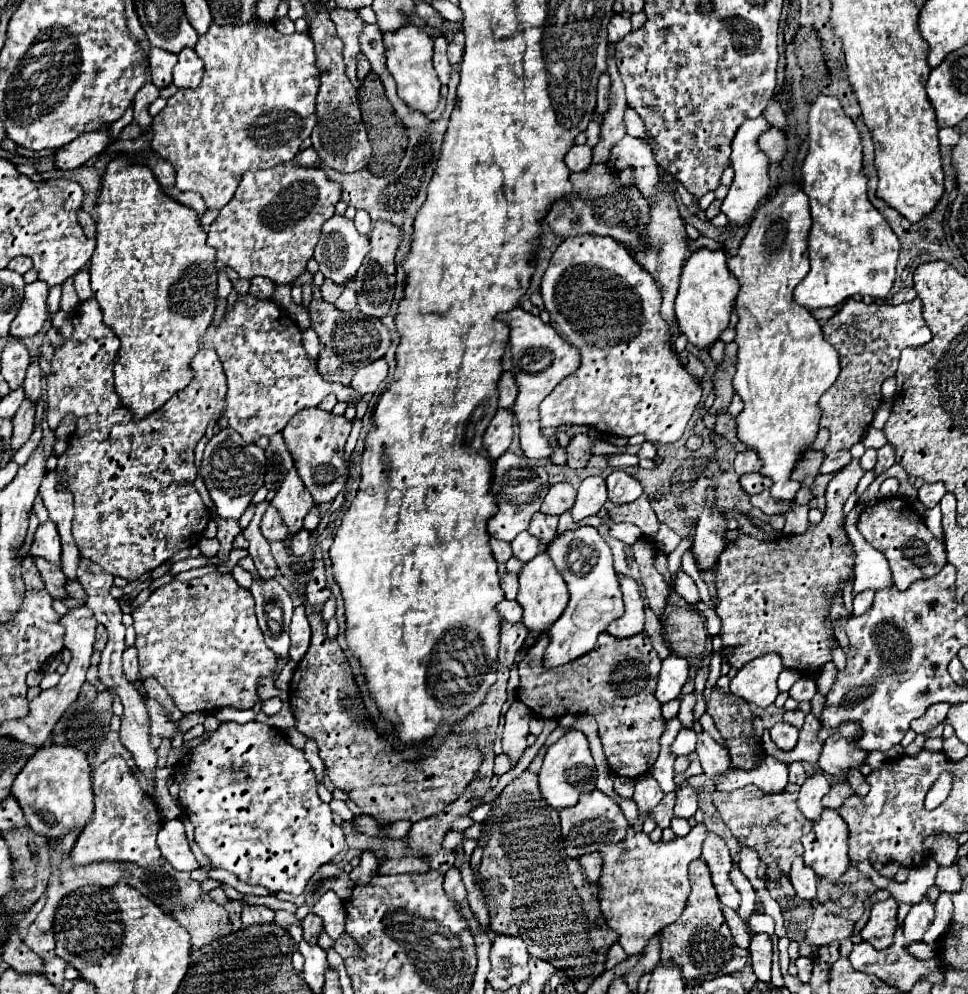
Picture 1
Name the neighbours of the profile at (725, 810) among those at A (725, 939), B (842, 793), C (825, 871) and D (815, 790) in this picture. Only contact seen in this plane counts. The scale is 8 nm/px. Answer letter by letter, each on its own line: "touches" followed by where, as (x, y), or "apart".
A: apart
B: apart
C: touches (802, 838)
D: touches (799, 807)

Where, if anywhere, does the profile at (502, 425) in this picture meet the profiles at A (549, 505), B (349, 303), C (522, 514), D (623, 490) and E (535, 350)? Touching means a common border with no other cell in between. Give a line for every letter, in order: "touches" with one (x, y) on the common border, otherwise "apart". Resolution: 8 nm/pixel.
A: apart
B: apart
C: touches (500, 456)
D: apart
E: touches (515, 420)

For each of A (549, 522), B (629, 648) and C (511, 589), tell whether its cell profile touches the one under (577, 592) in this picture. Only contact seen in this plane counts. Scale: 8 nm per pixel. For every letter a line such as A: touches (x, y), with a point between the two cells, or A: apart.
A: touches (552, 540)
B: touches (568, 662)
C: apart

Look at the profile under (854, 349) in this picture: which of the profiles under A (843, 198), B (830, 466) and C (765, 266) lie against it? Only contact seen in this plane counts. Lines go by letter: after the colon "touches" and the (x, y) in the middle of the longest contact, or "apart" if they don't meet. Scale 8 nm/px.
A: touches (853, 297)
B: touches (837, 450)
C: touches (837, 375)

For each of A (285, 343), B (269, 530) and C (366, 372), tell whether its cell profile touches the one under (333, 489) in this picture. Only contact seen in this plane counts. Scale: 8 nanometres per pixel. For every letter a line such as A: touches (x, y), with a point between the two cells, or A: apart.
A: touches (295, 414)
B: apart
C: apart

